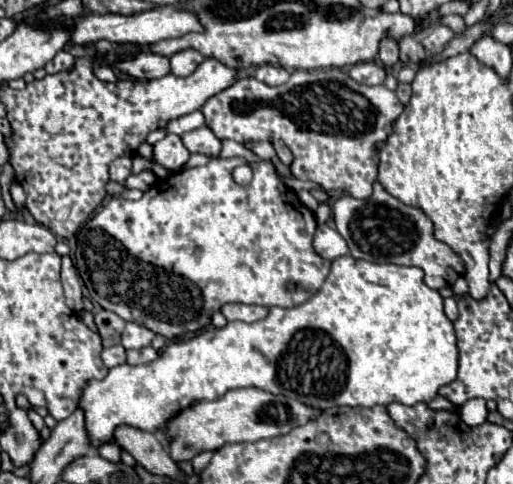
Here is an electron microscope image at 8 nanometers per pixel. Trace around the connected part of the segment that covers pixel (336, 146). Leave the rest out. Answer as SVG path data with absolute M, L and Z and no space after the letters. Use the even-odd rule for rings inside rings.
M317 69L295 71L291 79L279 87L269 87L255 77L237 79L229 89L207 99L201 107L201 113L205 115L205 123L217 139L233 139L239 143L261 141L261 137L283 139L295 155L295 161L289 167L293 177L313 181L325 191L341 189L357 199L367 199L373 191L373 181L377 179L377 149L391 135L395 119L403 113L403 105L385 85L369 87L355 83L343 69Z

